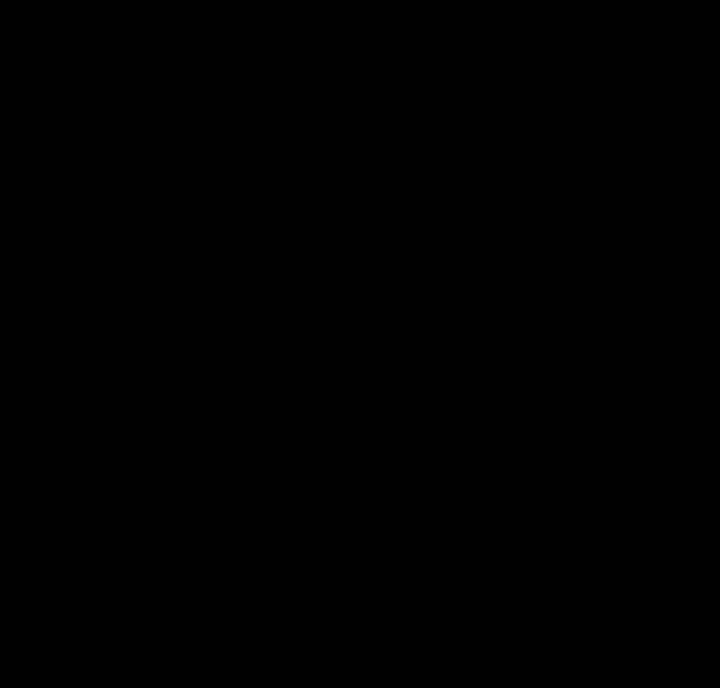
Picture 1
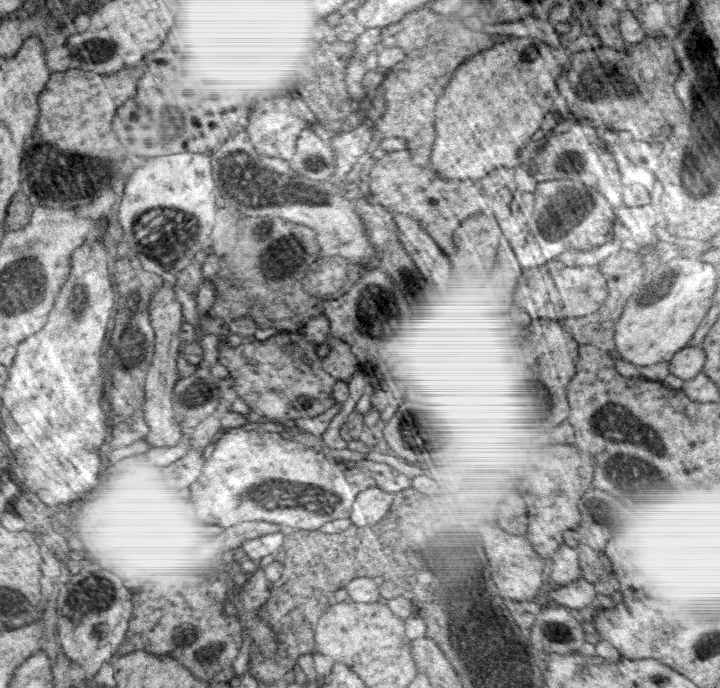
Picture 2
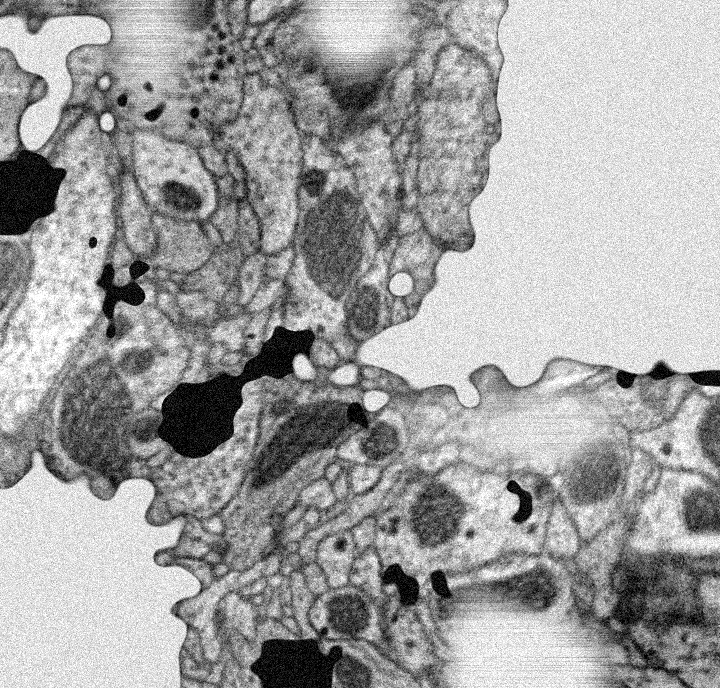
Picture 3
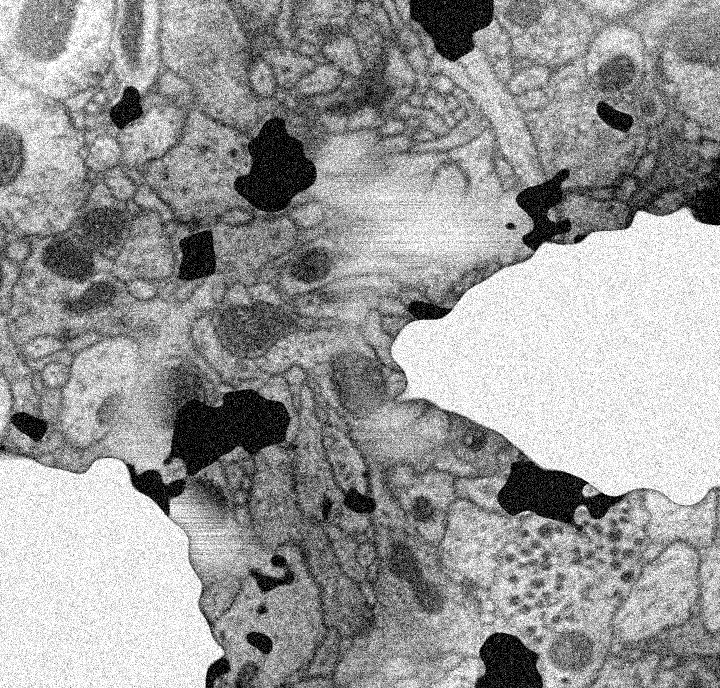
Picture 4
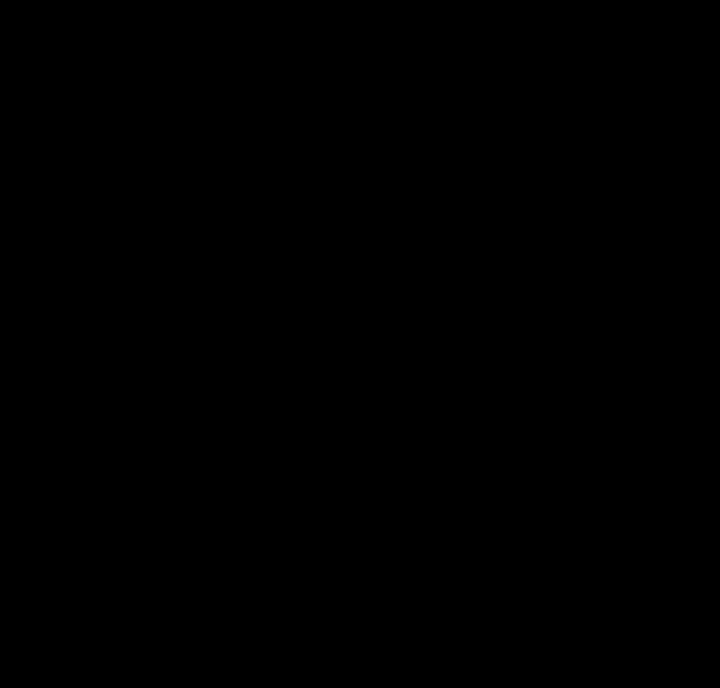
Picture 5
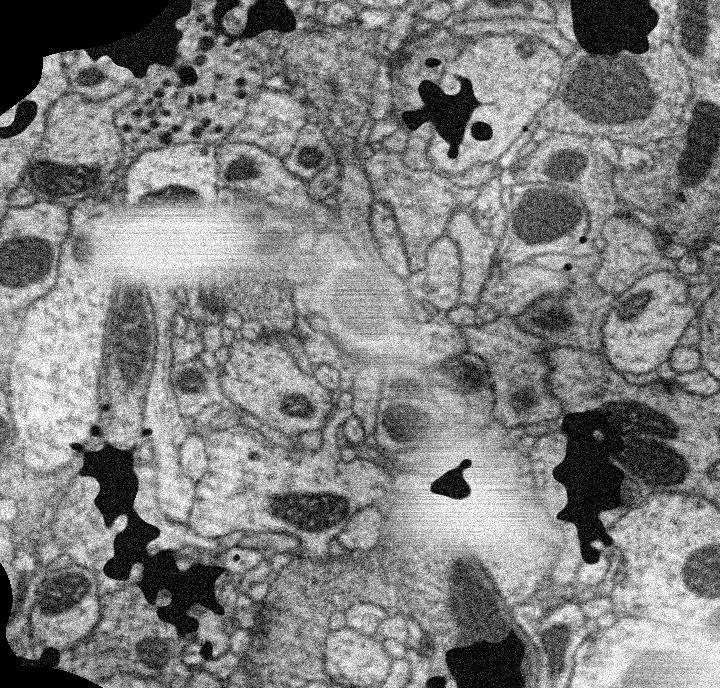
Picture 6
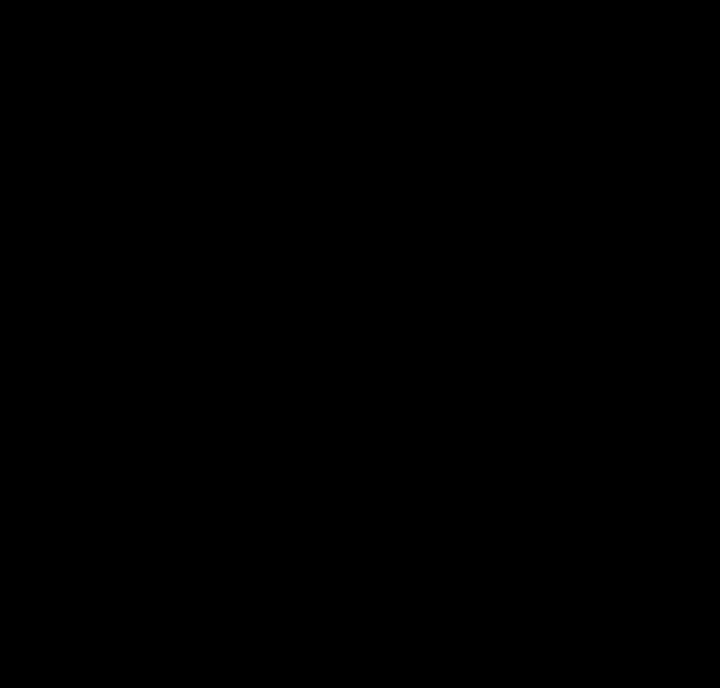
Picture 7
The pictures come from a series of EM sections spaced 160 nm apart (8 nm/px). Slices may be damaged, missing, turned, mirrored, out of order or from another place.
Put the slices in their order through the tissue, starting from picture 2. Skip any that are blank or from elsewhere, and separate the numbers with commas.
2, 6, 4, 3

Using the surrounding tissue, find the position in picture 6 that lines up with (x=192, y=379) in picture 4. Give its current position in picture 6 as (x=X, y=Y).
(x=528, y=332)

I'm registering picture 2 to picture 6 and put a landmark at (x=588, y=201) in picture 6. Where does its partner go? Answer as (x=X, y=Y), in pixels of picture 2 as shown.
(x=603, y=192)

